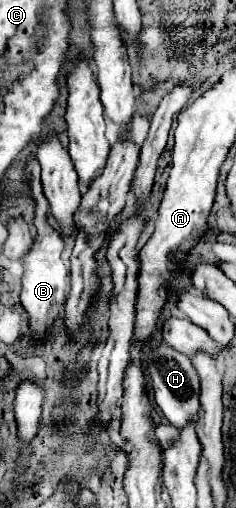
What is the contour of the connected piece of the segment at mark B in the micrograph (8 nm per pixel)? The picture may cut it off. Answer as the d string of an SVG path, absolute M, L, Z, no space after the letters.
M36 158L28 160L28 168L32 174L30 180L30 188L32 188L32 198L36 200L36 236L34 236L34 244L32 250L22 258L24 264L24 280L22 280L22 294L20 294L20 302L24 306L24 310L28 312L30 318L30 330L36 342L42 342L48 334L48 330L52 328L52 324L58 318L58 312L66 300L66 280L68 280L68 268L62 260L62 252L64 252L64 240L62 236L52 230L46 222L46 210L48 210L48 200L42 194L42 184L40 184L40 164Z

